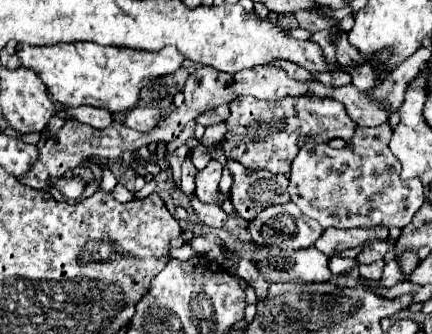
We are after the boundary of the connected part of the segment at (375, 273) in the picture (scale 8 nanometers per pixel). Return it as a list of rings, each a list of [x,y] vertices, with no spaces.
[[[377,261],[373,265],[359,265],[359,275],[369,281],[379,281],[383,267],[385,267],[385,261]]]

